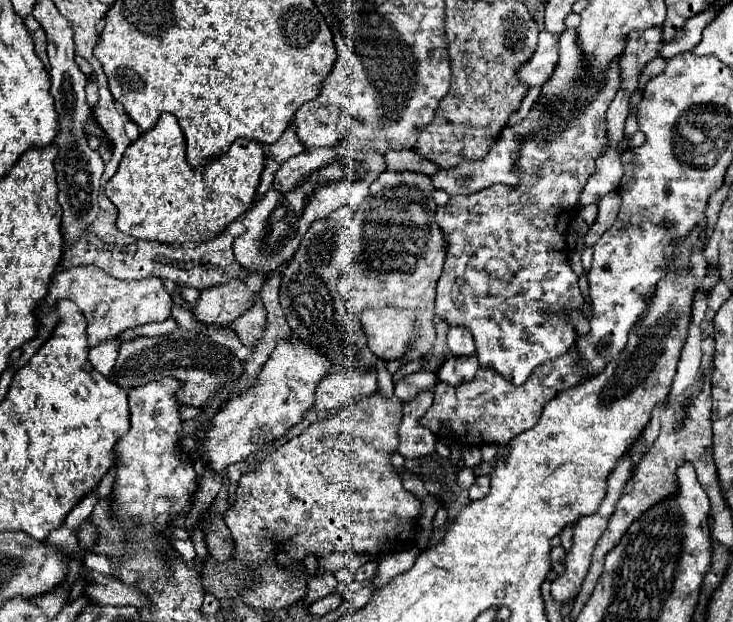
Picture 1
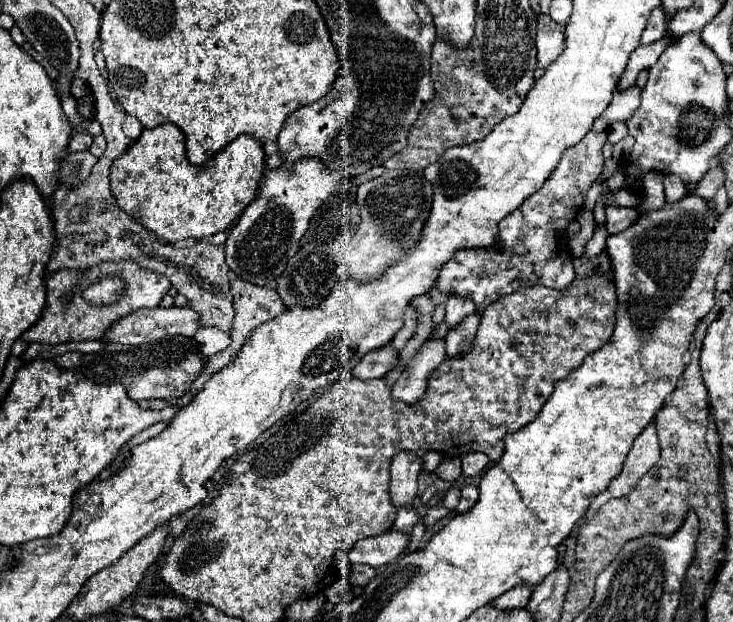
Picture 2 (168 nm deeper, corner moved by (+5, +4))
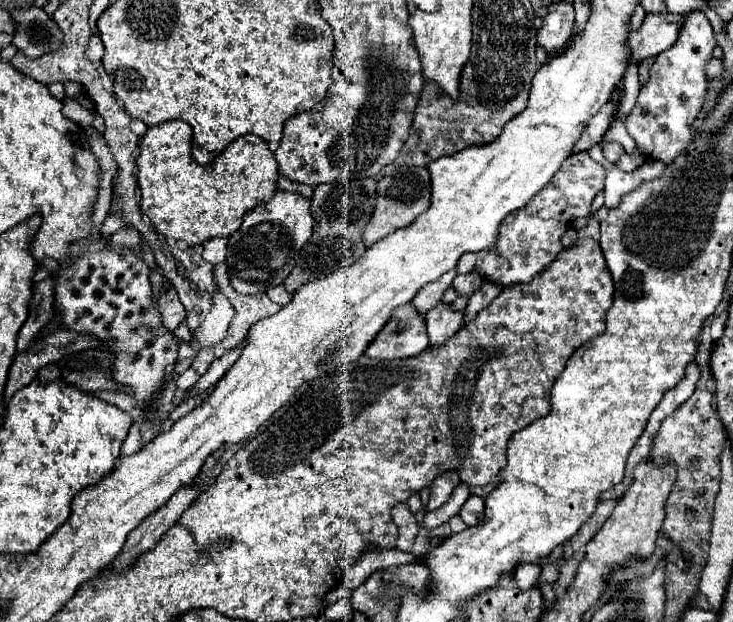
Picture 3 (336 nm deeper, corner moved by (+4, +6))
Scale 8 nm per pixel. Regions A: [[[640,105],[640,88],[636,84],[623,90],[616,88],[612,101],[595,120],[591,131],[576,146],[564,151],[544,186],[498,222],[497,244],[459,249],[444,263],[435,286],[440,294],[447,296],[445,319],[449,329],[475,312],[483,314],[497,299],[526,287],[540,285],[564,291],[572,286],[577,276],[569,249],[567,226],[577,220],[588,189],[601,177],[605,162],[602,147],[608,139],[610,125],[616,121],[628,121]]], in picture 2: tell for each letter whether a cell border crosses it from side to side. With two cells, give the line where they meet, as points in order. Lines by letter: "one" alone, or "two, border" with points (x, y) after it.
A: two, border (447, 296), (450, 294), (467, 296), (475, 304), (476, 311)

